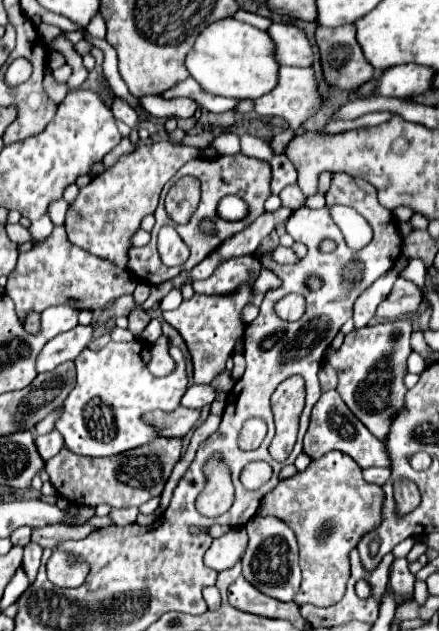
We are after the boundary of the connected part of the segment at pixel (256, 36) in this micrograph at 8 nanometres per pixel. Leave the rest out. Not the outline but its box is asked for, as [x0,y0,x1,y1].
[185,18,277,98]

